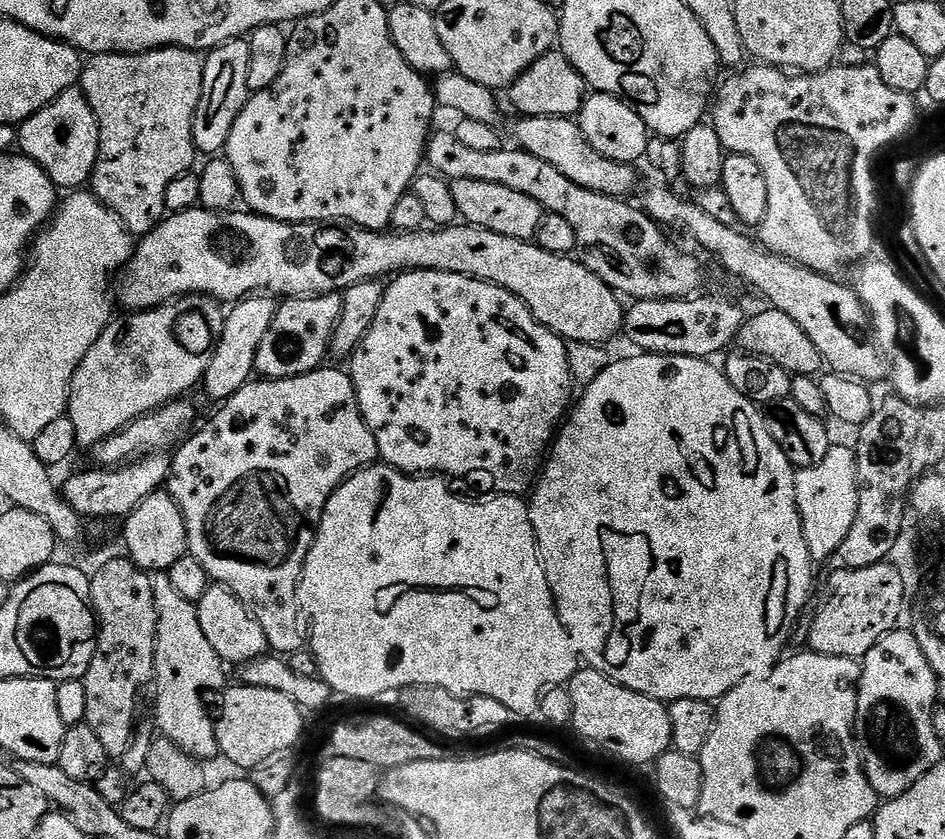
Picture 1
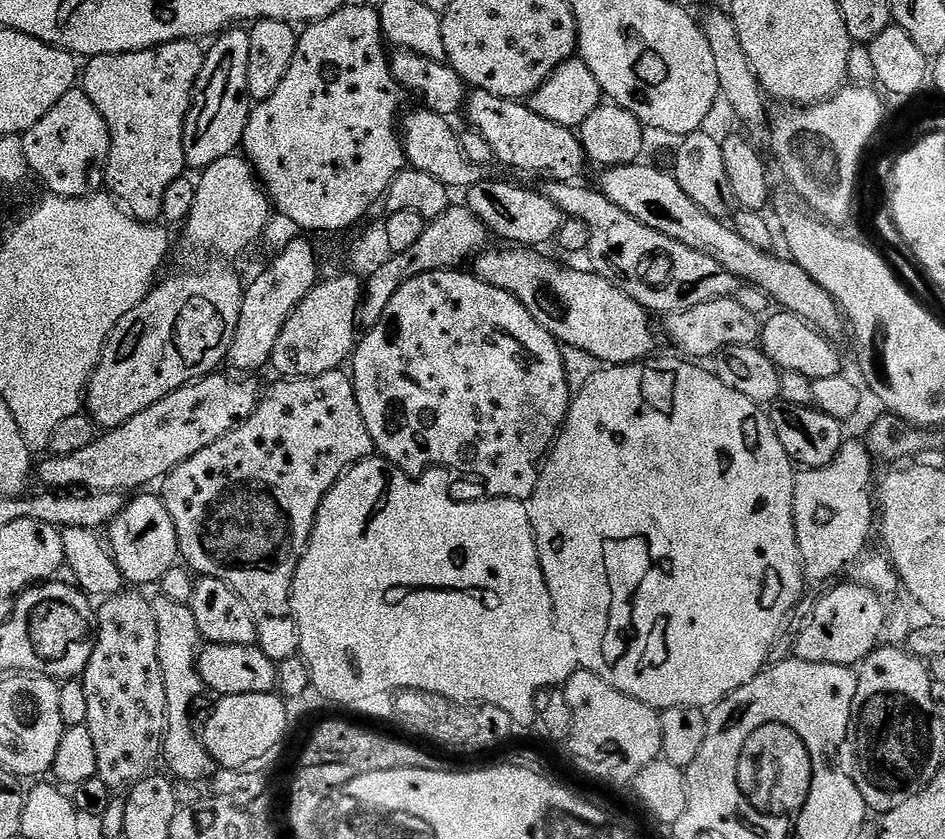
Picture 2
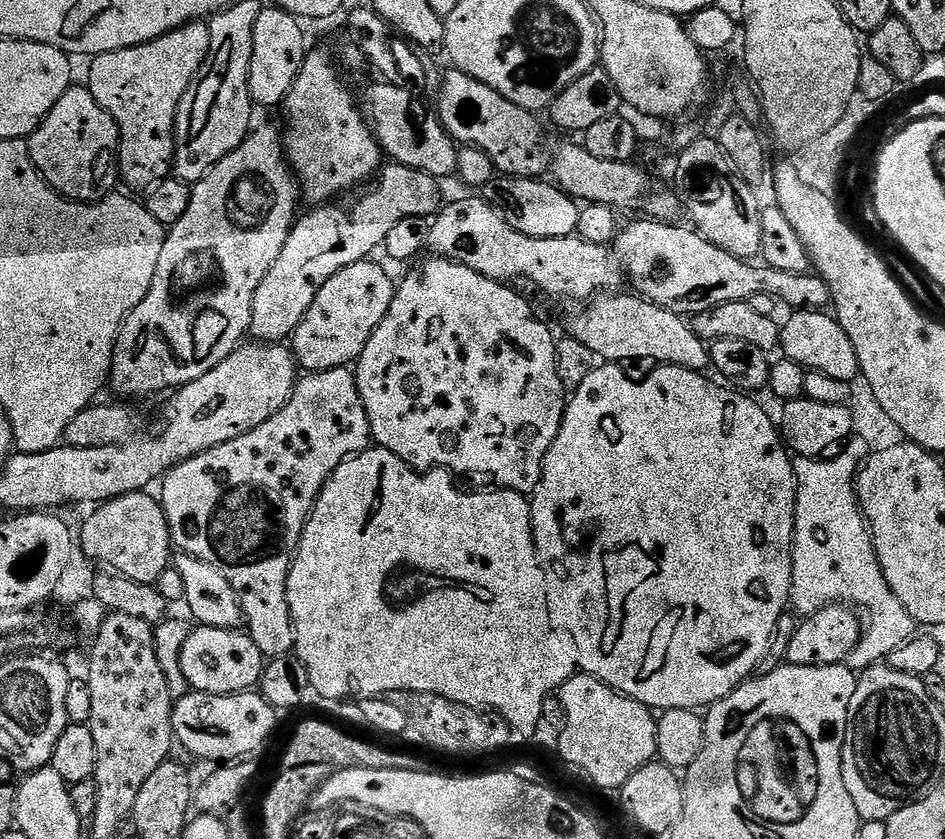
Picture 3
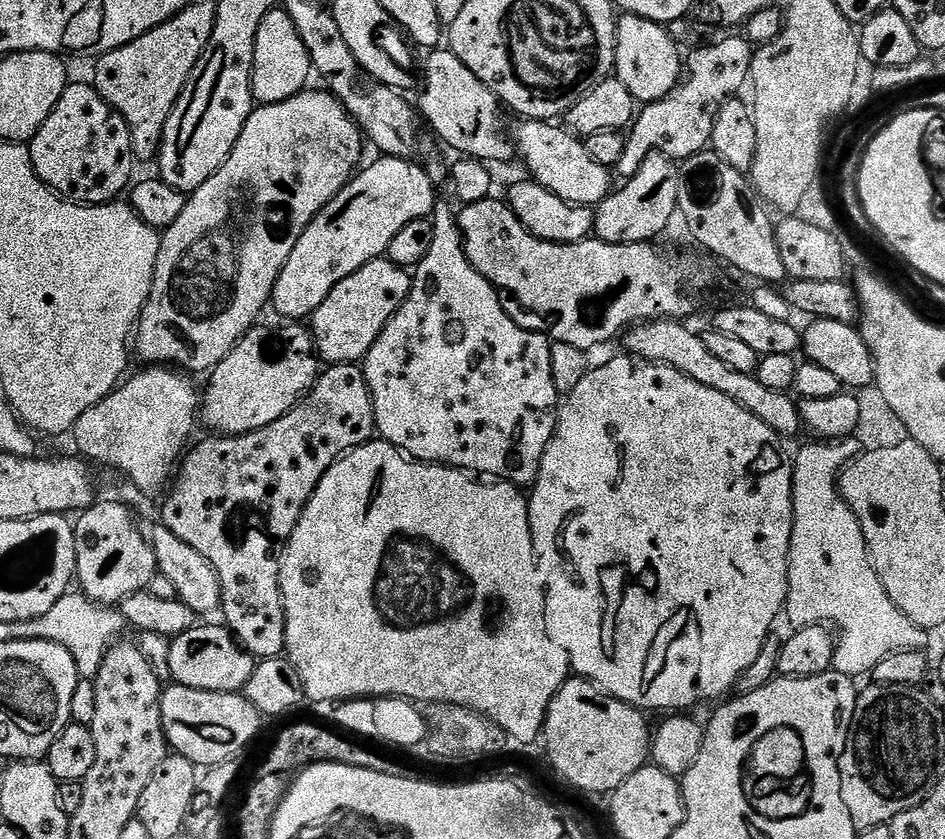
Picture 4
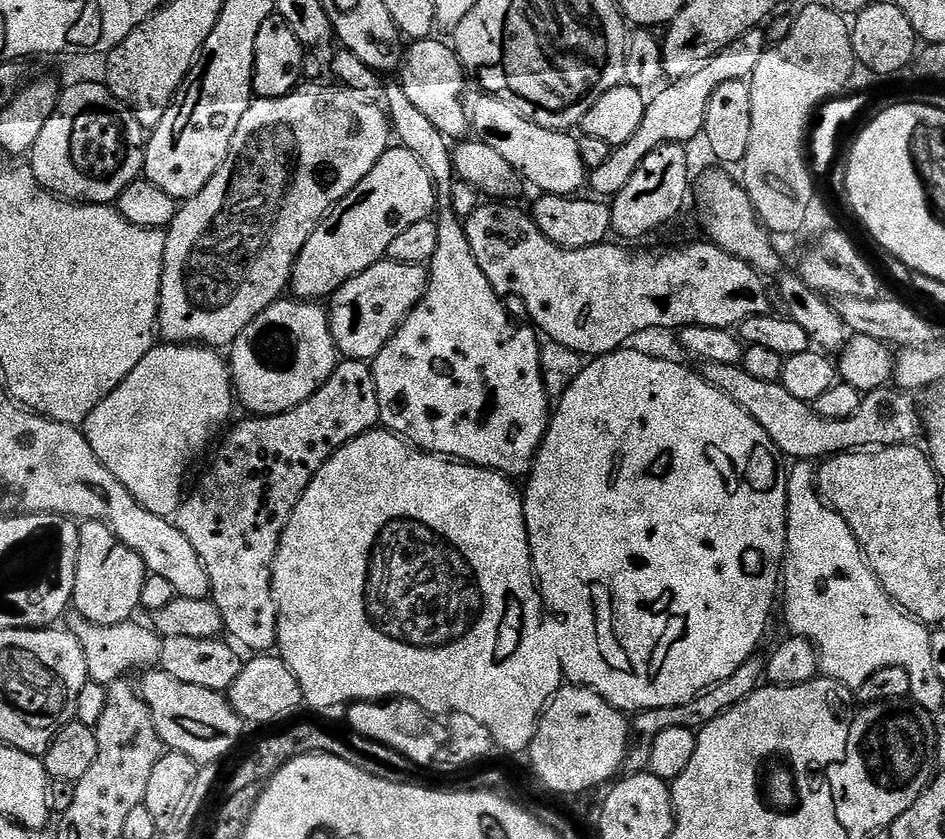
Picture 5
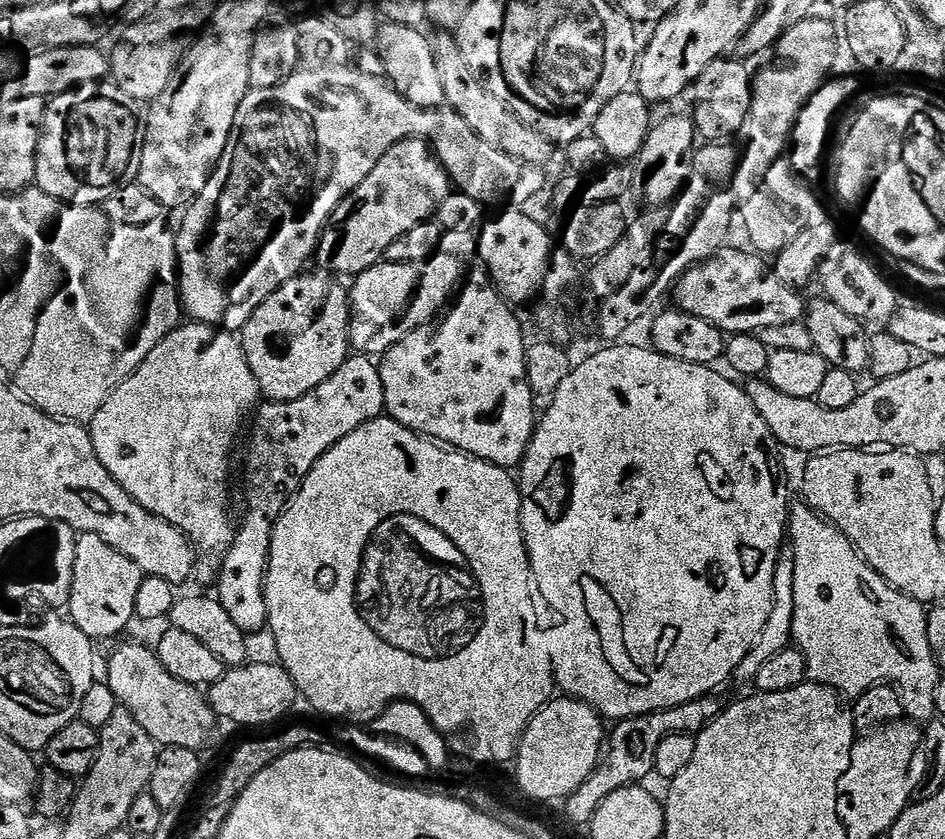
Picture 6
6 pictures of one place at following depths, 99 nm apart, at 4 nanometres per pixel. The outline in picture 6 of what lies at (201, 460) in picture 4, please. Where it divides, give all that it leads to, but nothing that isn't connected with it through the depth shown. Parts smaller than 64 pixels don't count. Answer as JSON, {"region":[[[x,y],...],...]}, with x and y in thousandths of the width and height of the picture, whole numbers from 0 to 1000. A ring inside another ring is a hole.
{"region":[[[384,422],[369,423],[366,431],[362,431],[362,436],[358,436],[358,441],[353,441],[353,446],[349,446],[349,451],[345,451],[345,455],[341,455],[341,460],[337,460],[332,465],[328,465],[328,470],[320,470],[320,474],[311,474],[310,477],[289,477],[279,479],[272,485],[269,492],[271,502],[267,505],[267,521],[262,524],[262,549],[259,551],[258,558],[262,561],[262,582],[267,585],[267,597],[262,601],[262,611],[258,615],[258,621],[253,621],[252,633],[246,640],[246,647],[241,651],[241,657],[236,659],[235,667],[237,673],[233,677],[233,688],[229,691],[228,709],[233,716],[233,721],[239,727],[239,732],[243,732],[243,737],[248,741],[248,746],[252,746],[252,751],[256,751],[260,756],[267,753],[280,752],[284,743],[284,723],[279,716],[279,688],[284,684],[284,662],[286,660],[286,646],[288,645],[288,628],[295,620],[296,614],[305,604],[313,585],[320,579],[320,574],[328,565],[328,560],[332,560],[332,551],[337,551],[337,546],[341,546],[341,541],[345,541],[358,527],[362,527],[362,522],[366,522],[370,517],[375,517],[375,513],[379,513],[379,508],[383,508],[387,503],[398,501],[400,497],[407,495],[406,490],[406,466],[404,465],[404,451],[402,449],[402,440],[390,426]]]}

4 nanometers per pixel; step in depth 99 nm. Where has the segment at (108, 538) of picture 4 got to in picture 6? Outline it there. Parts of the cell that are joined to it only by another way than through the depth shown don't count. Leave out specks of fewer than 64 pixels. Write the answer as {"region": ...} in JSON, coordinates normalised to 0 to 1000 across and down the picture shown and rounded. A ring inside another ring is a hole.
{"region":[[[84,635],[78,656],[78,689],[70,721],[70,728],[76,733],[75,743],[99,765],[125,757],[135,743],[141,743],[142,713],[146,713],[146,698],[150,698],[152,689],[152,682],[142,669],[108,646],[104,636]]]}

